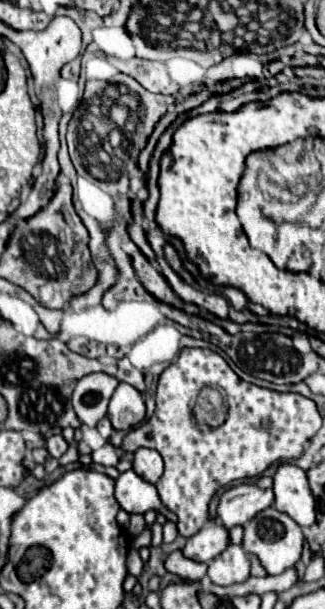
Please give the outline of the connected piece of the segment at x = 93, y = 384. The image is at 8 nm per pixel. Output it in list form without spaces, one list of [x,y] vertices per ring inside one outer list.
[[[105,372],[87,374],[77,382],[73,392],[73,408],[81,424],[93,428],[107,414],[107,404],[117,386],[119,380]]]

